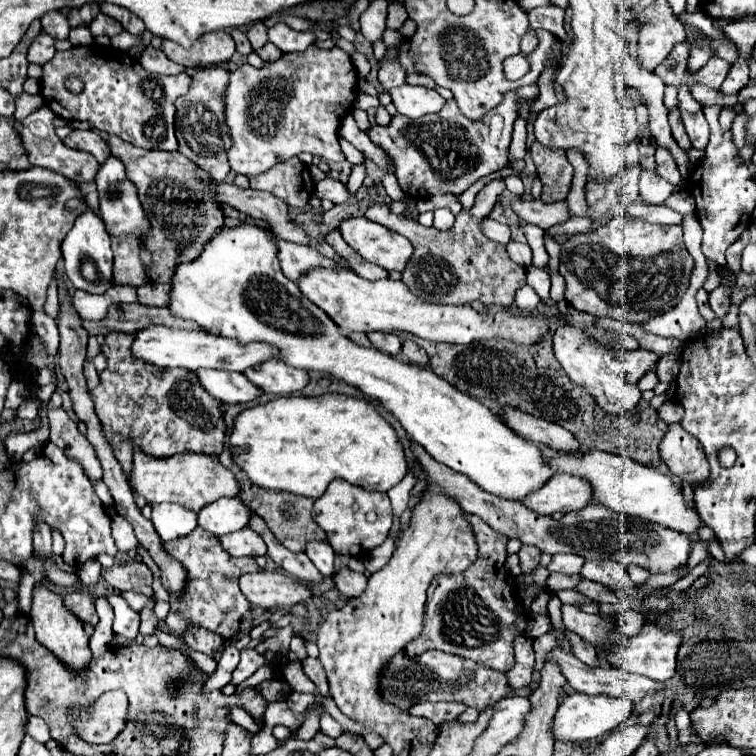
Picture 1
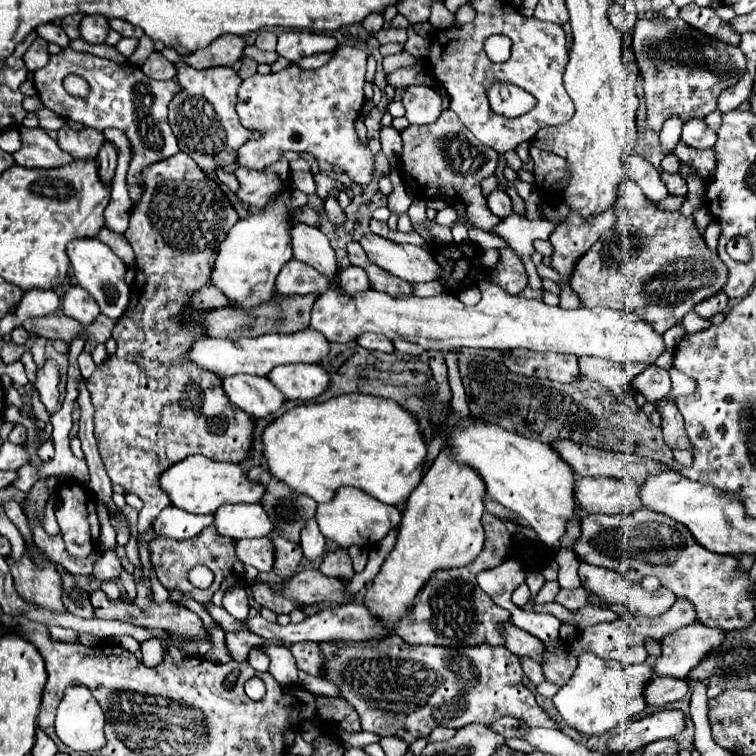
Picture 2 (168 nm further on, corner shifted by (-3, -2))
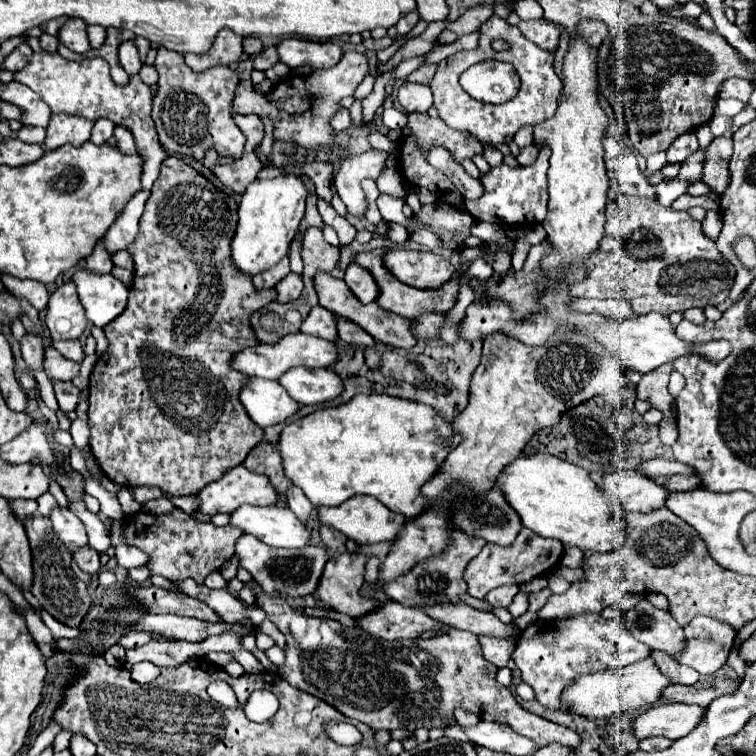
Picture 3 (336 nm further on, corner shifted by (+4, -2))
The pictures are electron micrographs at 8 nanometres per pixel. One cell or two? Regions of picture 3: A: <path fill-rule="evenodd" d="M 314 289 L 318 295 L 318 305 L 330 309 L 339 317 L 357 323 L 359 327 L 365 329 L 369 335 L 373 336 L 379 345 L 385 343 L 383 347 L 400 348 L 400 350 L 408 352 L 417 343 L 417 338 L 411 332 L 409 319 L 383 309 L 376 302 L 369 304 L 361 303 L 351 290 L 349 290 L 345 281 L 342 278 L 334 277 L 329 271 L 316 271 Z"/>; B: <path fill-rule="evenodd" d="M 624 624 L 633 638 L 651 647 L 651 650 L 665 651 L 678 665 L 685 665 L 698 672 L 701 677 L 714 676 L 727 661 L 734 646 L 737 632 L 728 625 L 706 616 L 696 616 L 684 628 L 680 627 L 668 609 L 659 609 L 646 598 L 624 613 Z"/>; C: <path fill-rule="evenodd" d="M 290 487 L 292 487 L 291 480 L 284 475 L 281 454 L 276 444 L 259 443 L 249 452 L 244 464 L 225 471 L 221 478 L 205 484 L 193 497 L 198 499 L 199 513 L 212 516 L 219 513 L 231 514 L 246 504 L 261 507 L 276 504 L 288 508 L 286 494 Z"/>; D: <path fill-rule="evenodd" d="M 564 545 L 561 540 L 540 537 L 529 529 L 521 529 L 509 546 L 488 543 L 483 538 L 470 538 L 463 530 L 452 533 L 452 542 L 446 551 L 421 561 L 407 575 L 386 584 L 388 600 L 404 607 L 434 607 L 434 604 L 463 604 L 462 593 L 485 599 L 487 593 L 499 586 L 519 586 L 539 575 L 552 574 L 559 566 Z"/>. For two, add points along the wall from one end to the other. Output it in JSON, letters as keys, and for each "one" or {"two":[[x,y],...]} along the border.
{"A":"one","B":{"two":[[684,628],[684,647],[674,658]]},"C":{"two":[[244,464],[248,470],[266,476],[276,493],[276,503]]},"D":{"two":[[486,542],[464,569],[462,578],[465,581],[467,591]]}}

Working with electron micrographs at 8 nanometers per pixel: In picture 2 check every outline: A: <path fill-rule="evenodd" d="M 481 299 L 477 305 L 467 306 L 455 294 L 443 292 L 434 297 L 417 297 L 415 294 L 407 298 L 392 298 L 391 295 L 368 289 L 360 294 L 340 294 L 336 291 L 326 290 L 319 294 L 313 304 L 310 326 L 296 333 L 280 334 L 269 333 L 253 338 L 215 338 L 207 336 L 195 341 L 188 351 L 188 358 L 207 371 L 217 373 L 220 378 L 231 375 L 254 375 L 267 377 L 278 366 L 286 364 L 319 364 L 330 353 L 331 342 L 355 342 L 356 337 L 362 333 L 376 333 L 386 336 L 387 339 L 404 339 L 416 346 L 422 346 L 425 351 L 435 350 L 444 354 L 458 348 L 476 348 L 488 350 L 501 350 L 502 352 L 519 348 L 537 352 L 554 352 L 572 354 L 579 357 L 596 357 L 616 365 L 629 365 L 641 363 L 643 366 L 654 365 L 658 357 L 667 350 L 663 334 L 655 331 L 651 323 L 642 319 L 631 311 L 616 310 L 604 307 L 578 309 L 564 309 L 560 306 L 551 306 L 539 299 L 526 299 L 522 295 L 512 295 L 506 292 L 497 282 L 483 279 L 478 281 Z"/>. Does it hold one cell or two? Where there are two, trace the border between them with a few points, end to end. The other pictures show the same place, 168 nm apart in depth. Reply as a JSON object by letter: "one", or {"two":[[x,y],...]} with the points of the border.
{"A":{"two":[[309,326],[318,330],[330,342]]}}

